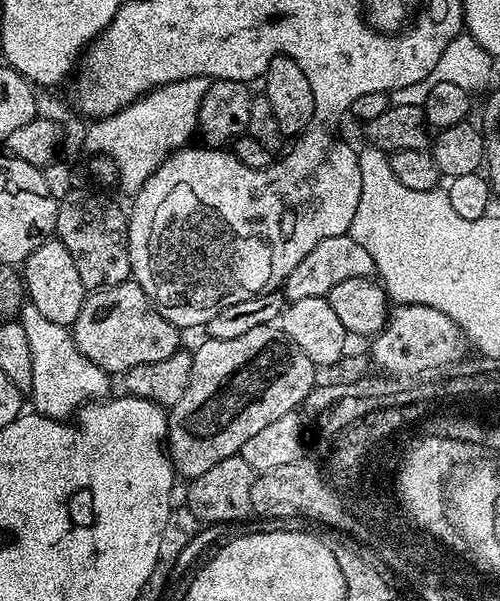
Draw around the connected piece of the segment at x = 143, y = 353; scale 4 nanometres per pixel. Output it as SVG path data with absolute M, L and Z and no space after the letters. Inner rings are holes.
M134 279L88 292L83 300L81 315L69 326L73 339L85 355L108 375L122 375L141 363L157 363L180 352L179 326L169 323L158 313Z

